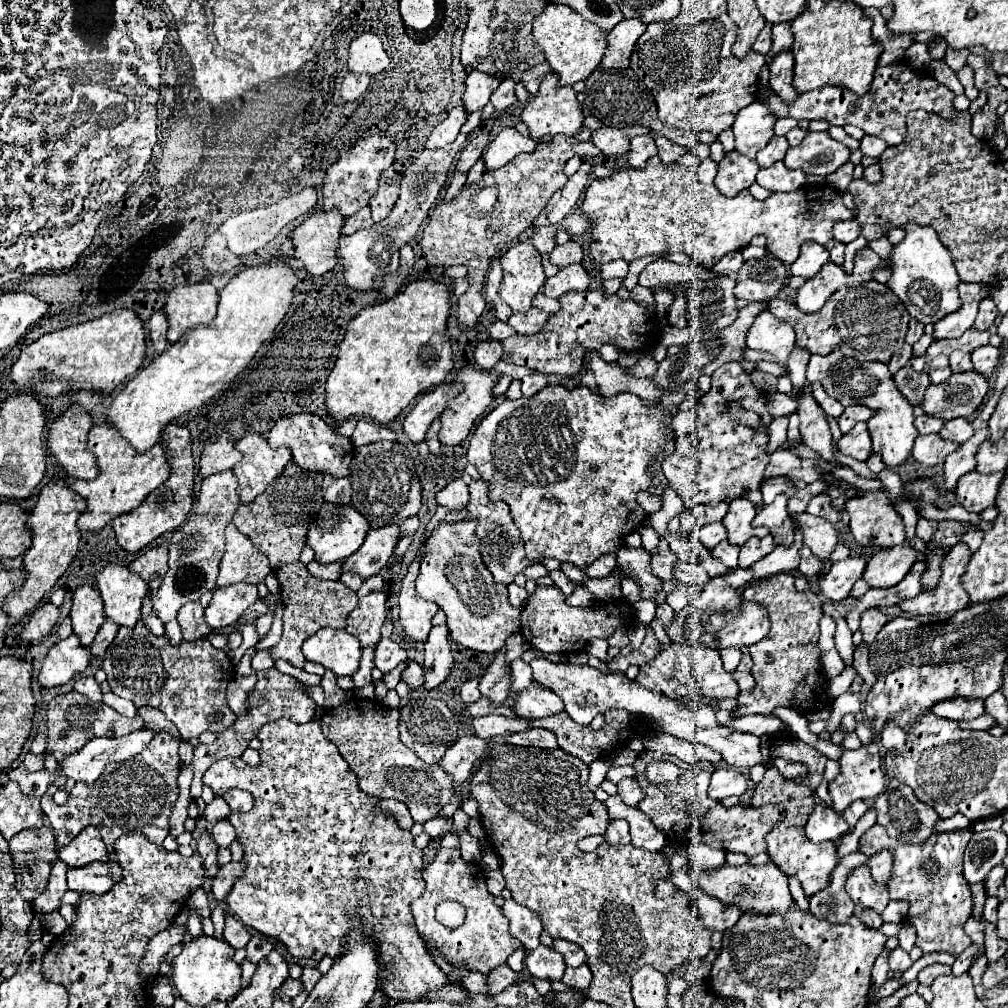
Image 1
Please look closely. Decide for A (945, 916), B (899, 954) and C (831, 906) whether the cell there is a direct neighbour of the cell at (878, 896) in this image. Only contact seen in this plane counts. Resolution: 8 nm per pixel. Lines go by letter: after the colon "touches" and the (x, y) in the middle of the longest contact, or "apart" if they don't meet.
A: touches (887, 890)
B: apart
C: touches (846, 882)

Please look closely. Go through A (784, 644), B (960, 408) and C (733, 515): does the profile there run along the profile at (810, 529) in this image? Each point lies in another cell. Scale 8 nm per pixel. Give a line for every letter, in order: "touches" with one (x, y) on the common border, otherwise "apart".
A: apart
B: apart
C: apart

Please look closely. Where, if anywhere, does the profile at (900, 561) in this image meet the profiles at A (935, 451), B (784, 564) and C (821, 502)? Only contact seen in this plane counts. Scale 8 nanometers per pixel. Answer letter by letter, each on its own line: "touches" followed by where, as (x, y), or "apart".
A: apart
B: apart
C: apart

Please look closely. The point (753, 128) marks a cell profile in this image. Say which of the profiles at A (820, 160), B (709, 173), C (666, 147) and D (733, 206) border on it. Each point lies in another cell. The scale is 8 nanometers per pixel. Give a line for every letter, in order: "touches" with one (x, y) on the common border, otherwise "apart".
A: apart
B: apart
C: apart
D: apart

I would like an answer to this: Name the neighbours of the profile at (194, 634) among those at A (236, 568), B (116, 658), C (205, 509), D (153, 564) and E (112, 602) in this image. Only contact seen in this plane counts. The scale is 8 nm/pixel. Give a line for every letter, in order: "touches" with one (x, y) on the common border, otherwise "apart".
A: apart
B: touches (194, 640)
C: touches (183, 605)
D: apart
E: apart

